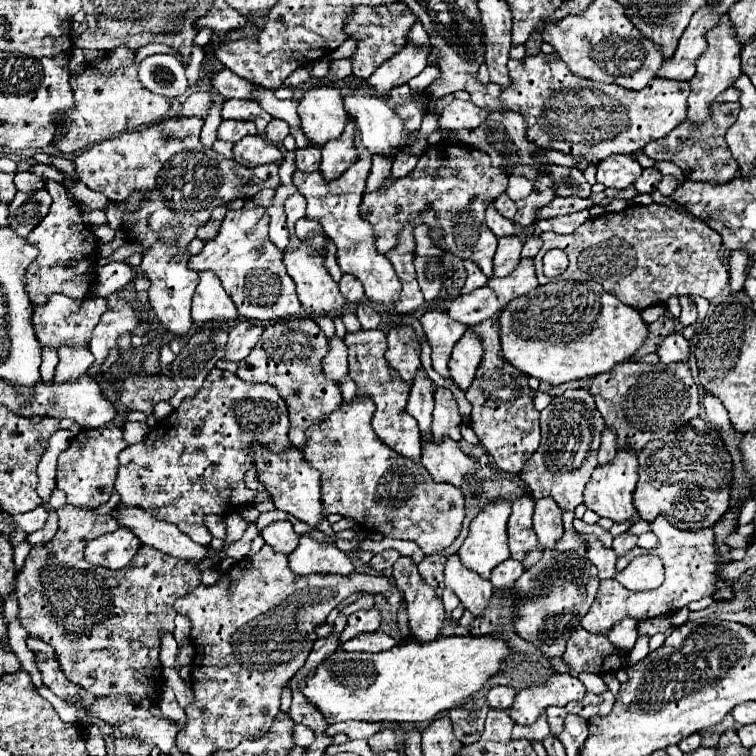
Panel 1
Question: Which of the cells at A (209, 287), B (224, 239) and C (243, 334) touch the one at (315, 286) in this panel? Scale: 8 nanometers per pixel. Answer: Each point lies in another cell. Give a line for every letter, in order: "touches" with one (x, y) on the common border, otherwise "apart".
A: apart
B: touches (293, 281)
C: apart

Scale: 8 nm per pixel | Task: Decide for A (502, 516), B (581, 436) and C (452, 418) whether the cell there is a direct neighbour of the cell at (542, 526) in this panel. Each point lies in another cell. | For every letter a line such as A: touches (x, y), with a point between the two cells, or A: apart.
A: apart
B: touches (554, 501)
C: apart

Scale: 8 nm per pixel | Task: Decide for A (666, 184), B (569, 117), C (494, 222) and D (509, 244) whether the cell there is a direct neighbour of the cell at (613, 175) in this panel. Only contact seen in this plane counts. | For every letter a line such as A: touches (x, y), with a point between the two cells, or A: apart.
A: apart
B: touches (617, 153)
C: apart
D: apart

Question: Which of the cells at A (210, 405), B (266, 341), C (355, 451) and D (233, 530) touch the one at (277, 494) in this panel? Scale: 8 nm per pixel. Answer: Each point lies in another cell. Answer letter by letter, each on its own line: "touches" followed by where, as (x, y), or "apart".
A: touches (265, 448)
B: touches (296, 447)
C: touches (319, 481)
D: apart

